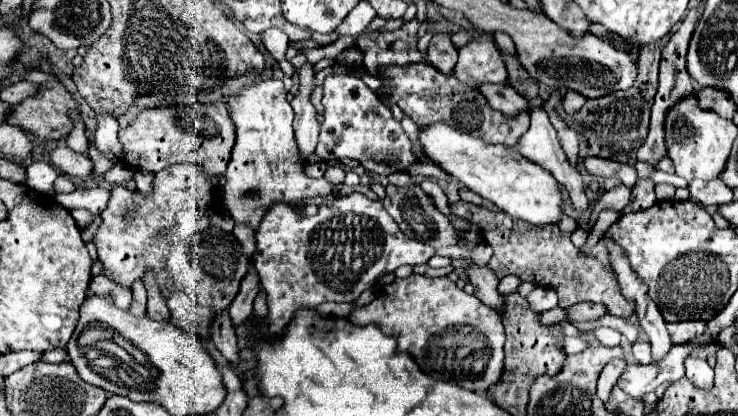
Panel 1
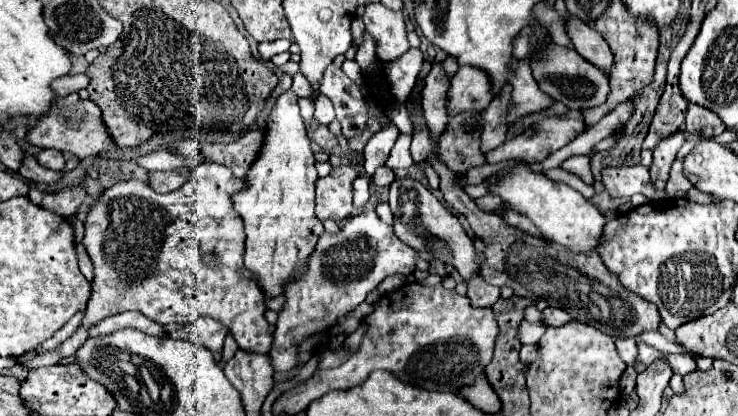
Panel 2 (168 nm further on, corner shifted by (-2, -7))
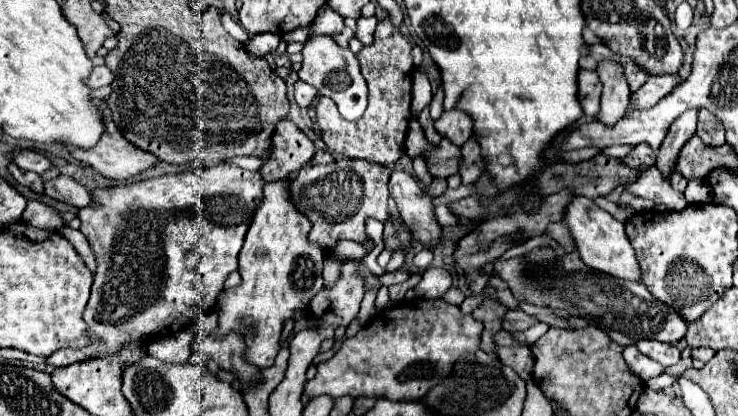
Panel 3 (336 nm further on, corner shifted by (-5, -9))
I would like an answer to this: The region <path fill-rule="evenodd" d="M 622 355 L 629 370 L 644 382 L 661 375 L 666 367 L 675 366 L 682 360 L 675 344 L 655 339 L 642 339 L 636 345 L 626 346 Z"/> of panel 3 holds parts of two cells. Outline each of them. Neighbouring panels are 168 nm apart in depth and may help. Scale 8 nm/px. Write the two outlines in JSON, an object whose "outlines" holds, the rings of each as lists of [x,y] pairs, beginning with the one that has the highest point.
{"outlines":[[[[642,339],[636,342],[639,351],[648,358],[657,361],[660,366],[675,366],[682,360],[681,352],[675,344],[659,342],[655,339]]],[[[636,345],[624,347],[622,355],[629,370],[644,382],[661,375],[666,369],[666,367],[660,366],[657,361],[641,353]]]]}

